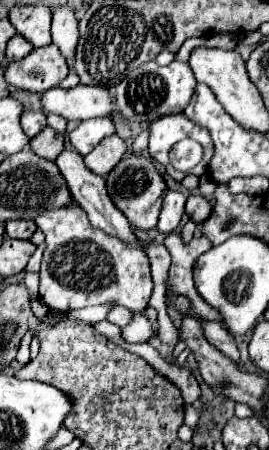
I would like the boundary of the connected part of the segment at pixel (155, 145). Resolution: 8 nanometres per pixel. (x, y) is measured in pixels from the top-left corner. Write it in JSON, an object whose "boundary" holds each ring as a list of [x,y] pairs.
{"boundary":[[[178,113],[178,115],[168,115],[164,119],[156,119],[150,123],[150,145],[148,145],[148,153],[152,159],[156,159],[158,163],[162,163],[166,167],[166,173],[176,179],[176,181],[182,181],[186,177],[186,173],[180,173],[180,171],[174,171],[170,161],[168,161],[168,151],[174,143],[178,143],[180,139],[194,139],[198,143],[202,143],[204,147],[204,157],[202,161],[190,171],[194,175],[202,175],[206,173],[208,169],[208,163],[210,163],[210,157],[214,155],[214,143],[210,139],[210,133],[196,125],[196,123],[188,123],[188,119]]]}

